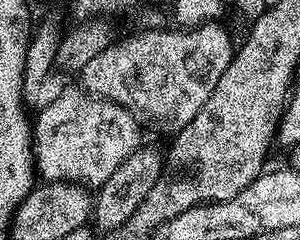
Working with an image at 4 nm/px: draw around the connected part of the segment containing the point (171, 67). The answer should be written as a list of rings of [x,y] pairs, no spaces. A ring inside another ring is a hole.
[[[207,22],[191,29],[162,28],[158,30],[138,31],[137,35],[119,43],[110,43],[87,65],[80,70],[80,85],[100,99],[111,100],[129,110],[140,125],[153,126],[169,131],[169,134],[179,132],[189,124],[200,112],[221,75],[228,69],[229,62],[235,53],[235,42],[232,42],[228,32],[219,22]]]

